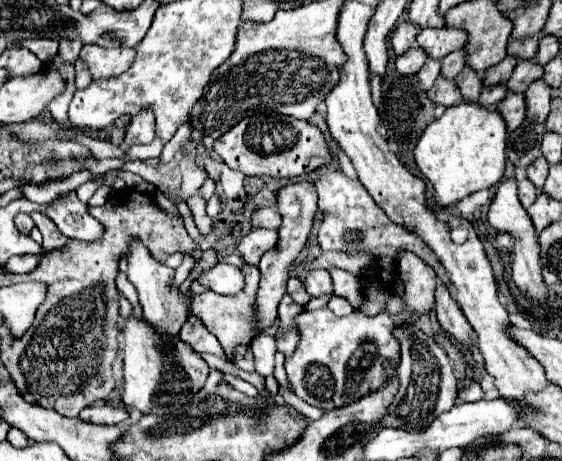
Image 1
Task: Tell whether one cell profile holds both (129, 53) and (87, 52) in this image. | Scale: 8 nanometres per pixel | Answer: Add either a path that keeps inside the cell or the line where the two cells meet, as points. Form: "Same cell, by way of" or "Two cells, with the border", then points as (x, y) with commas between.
Same cell, by way of (124, 57)

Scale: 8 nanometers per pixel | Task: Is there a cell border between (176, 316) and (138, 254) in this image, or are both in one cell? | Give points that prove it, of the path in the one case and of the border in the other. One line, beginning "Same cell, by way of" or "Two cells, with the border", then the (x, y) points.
Same cell, by way of (165, 318)

